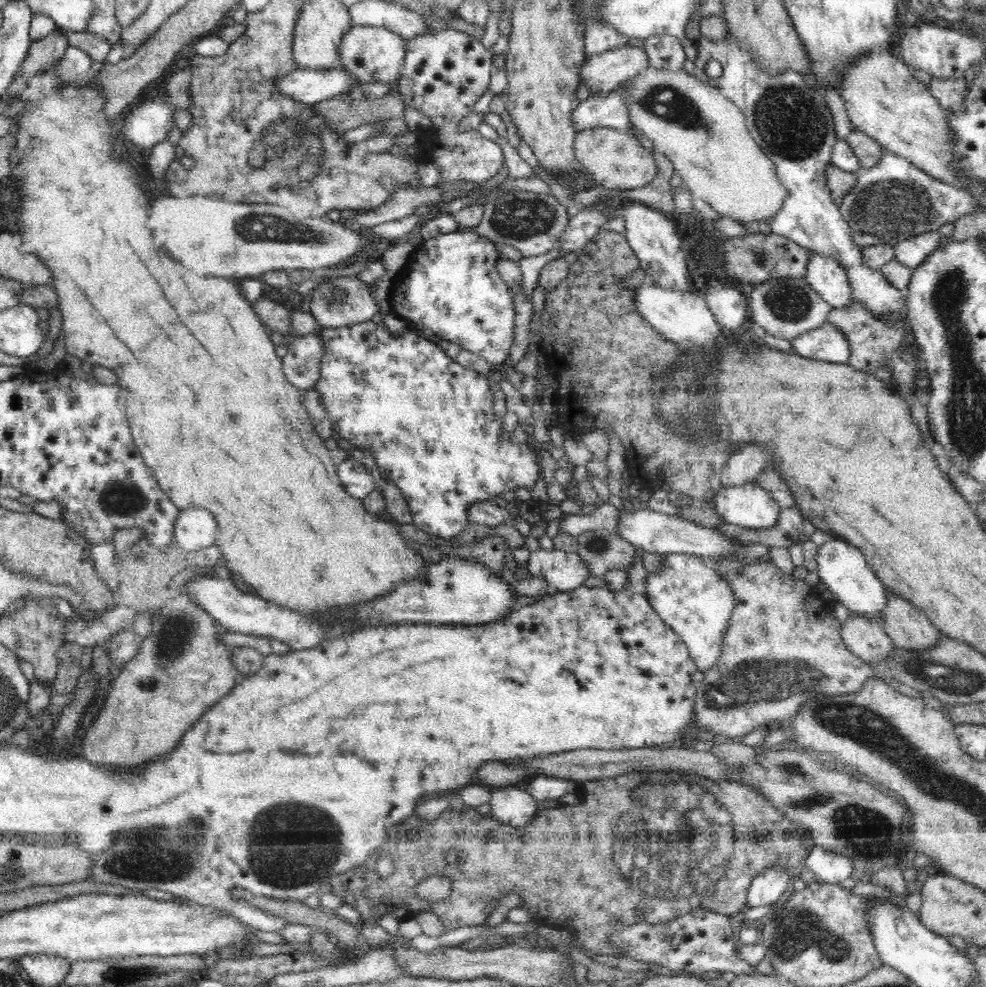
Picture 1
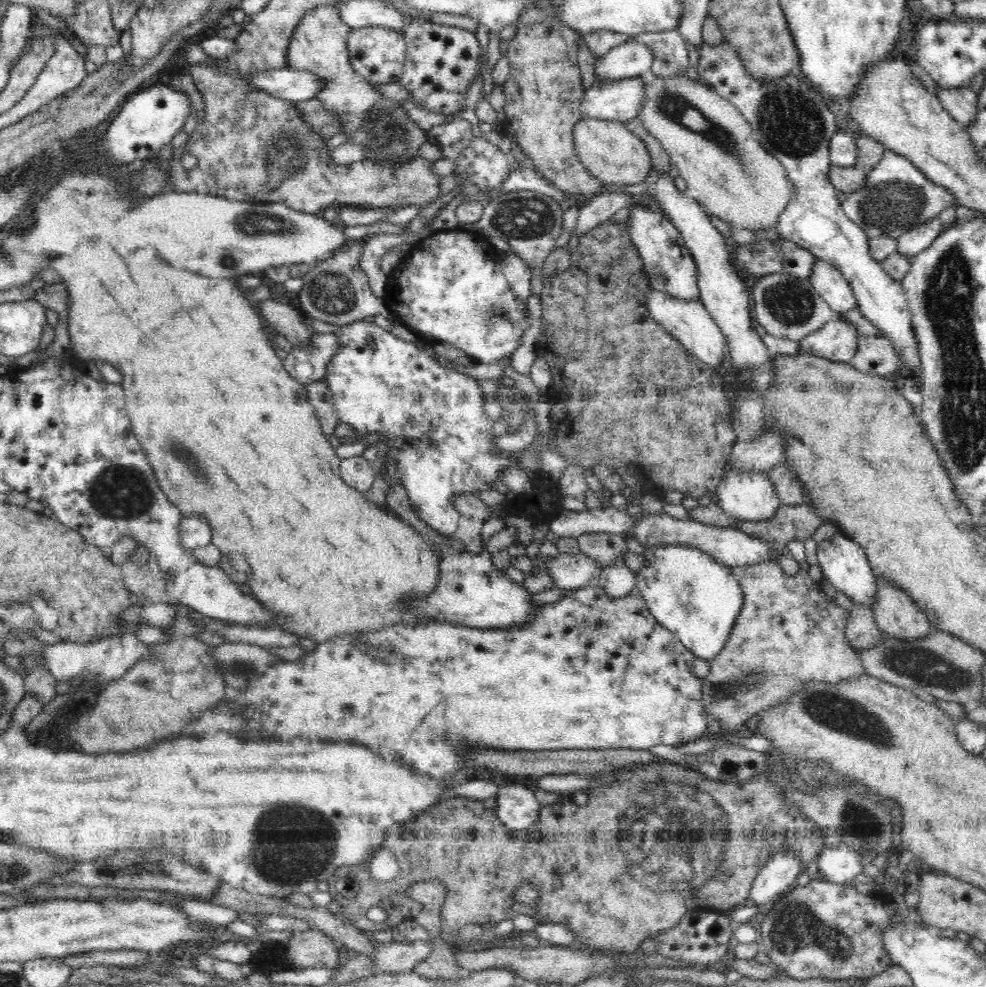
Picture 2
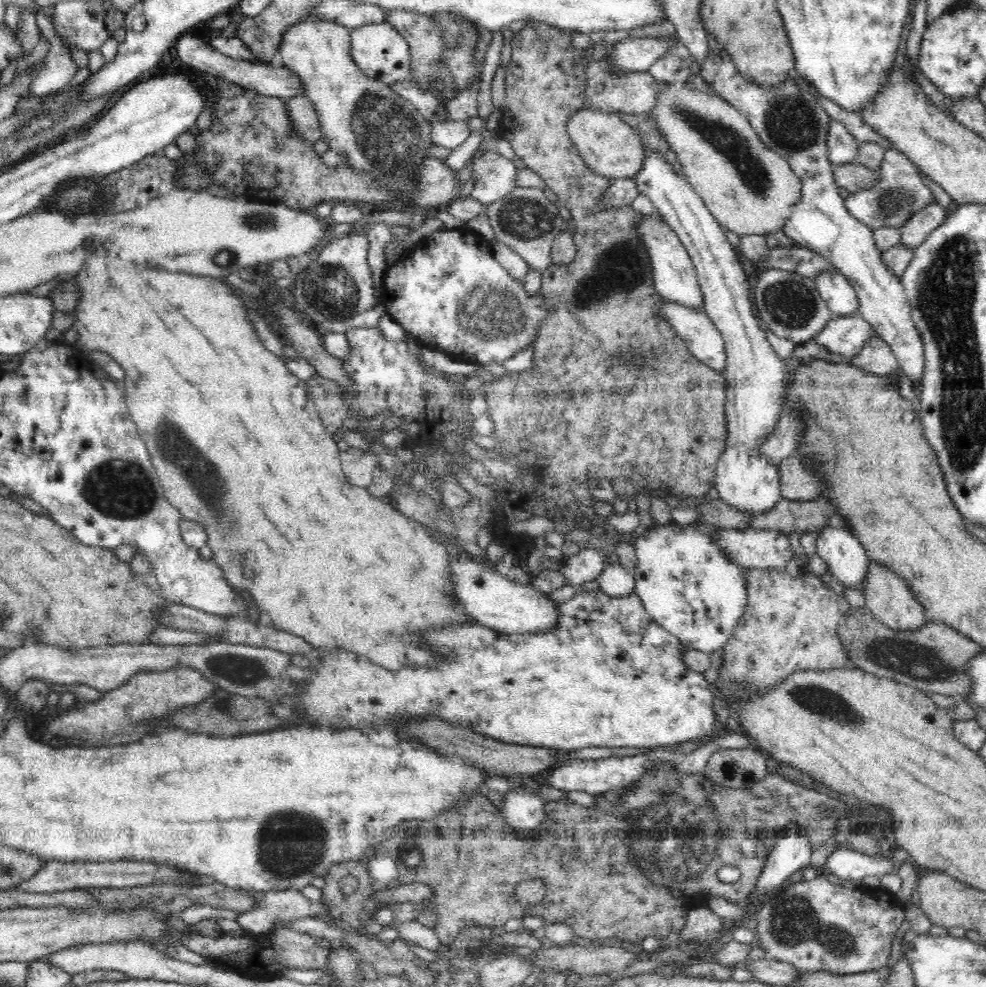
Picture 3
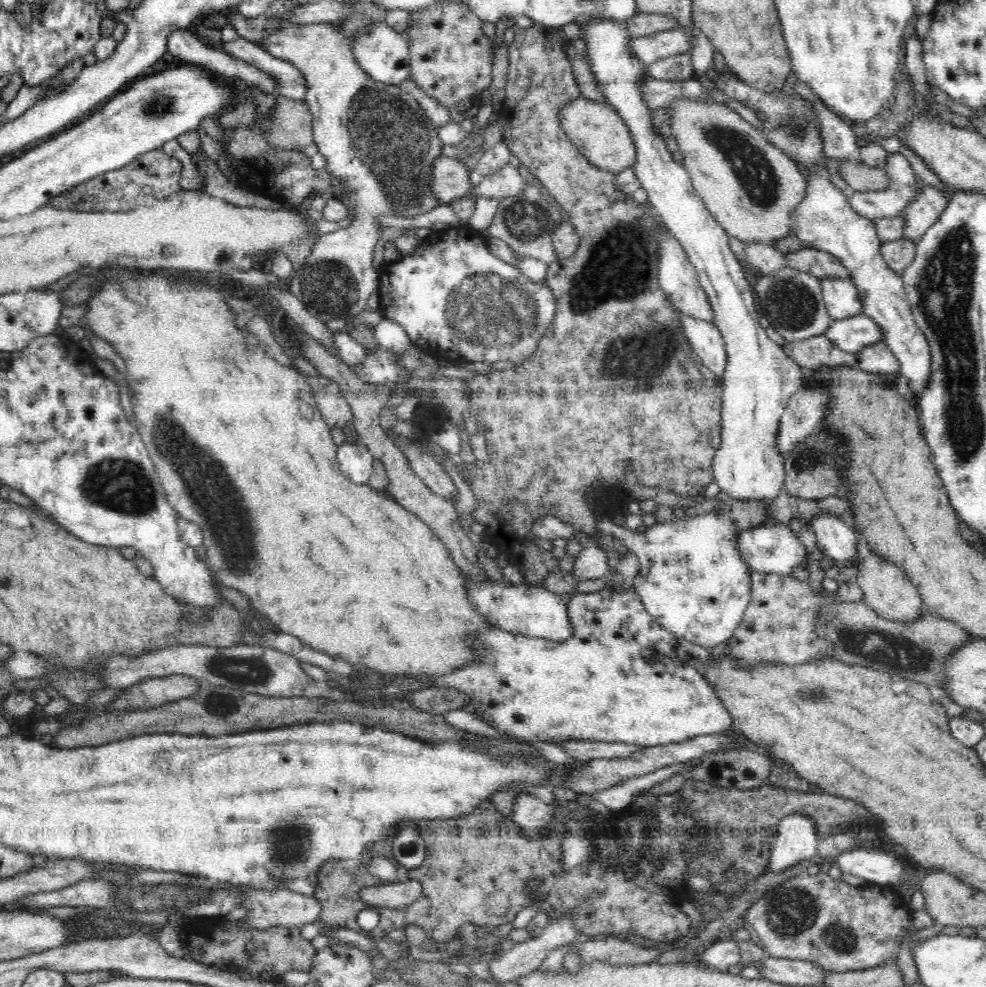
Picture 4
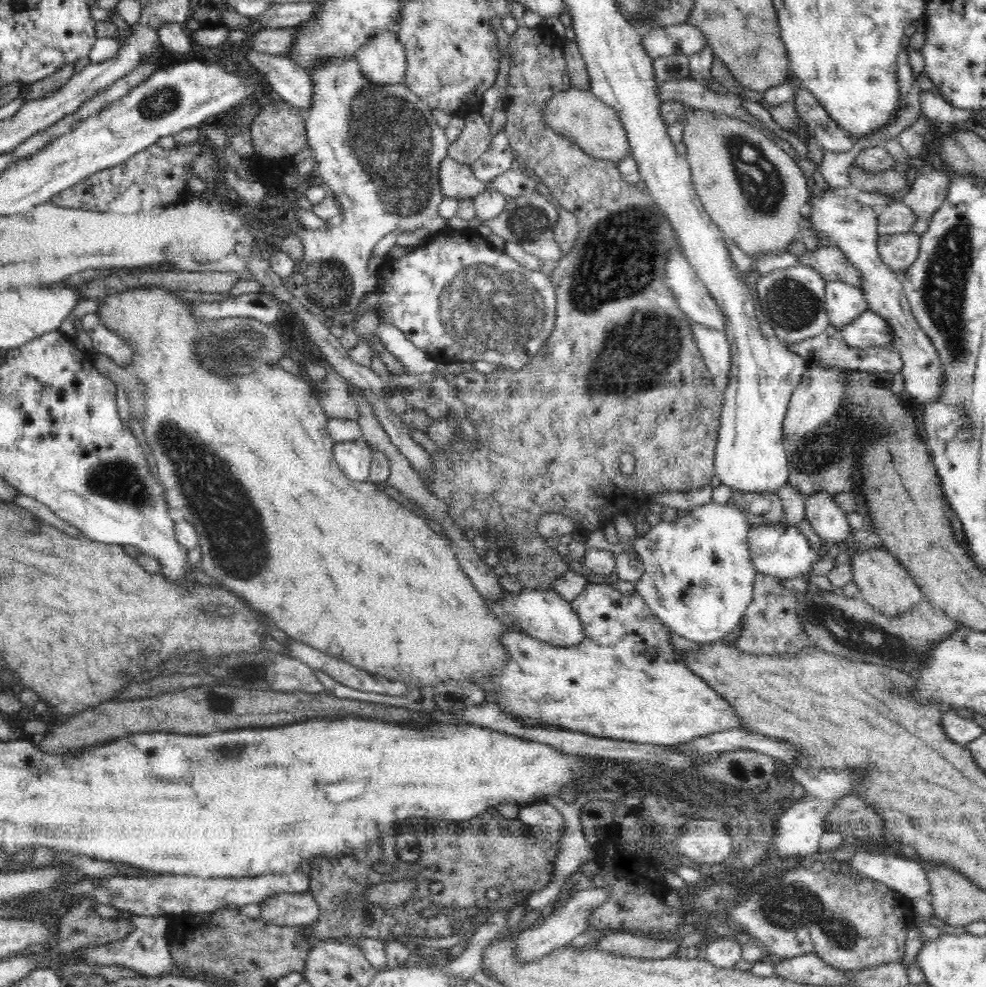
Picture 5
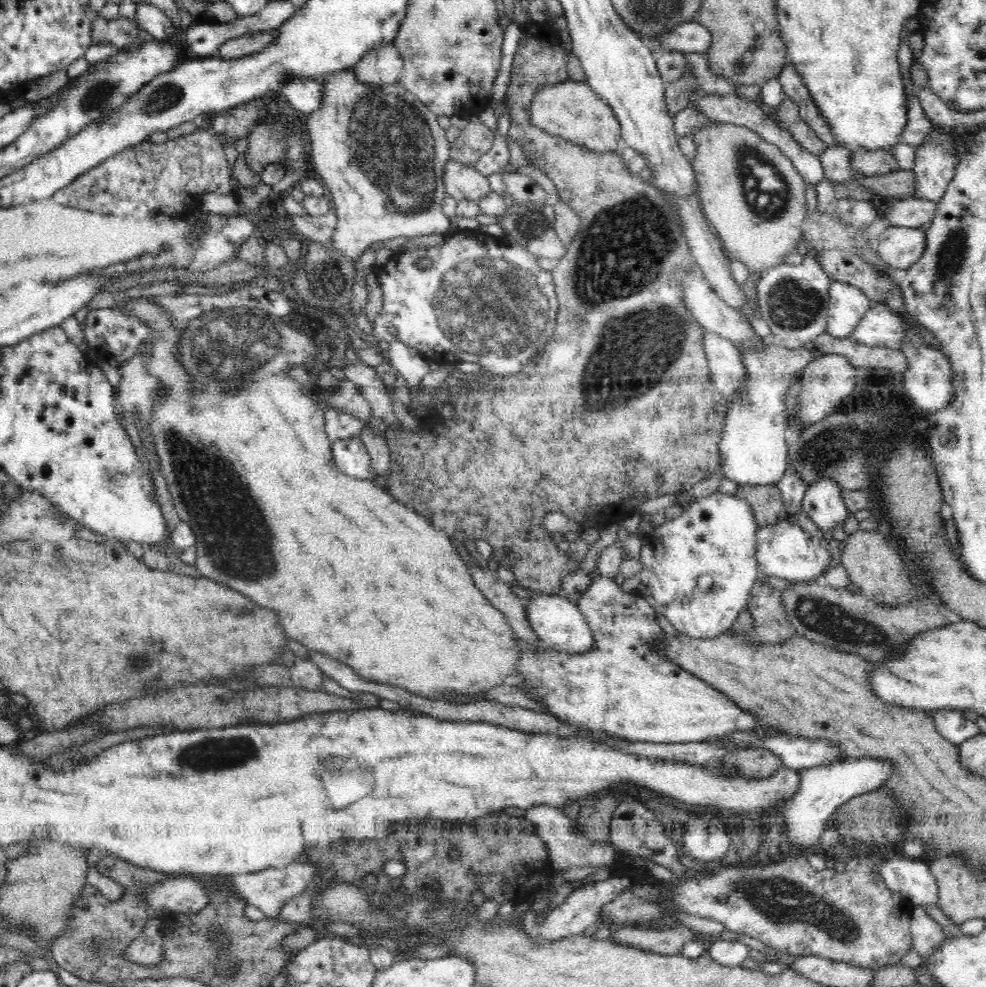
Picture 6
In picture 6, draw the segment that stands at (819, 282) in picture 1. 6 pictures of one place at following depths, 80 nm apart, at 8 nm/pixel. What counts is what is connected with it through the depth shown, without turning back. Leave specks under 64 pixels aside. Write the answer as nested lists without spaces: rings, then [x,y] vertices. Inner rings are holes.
[[[834,281],[828,294],[827,332],[834,338],[850,338],[852,330],[875,302],[858,288],[844,282]]]

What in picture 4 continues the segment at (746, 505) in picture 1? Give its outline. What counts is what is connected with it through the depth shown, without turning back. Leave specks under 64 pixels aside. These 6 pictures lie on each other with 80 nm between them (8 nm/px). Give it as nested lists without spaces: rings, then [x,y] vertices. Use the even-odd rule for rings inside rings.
[[[612,18],[608,20],[588,20],[588,24],[582,26],[582,41],[586,44],[587,60],[591,62],[592,74],[597,89],[602,92],[608,105],[620,115],[626,126],[631,130],[632,141],[636,146],[636,162],[634,173],[640,181],[641,187],[647,192],[647,200],[652,208],[663,218],[663,222],[680,243],[680,246],[688,255],[688,260],[693,264],[699,276],[702,289],[710,301],[714,324],[720,329],[726,352],[727,365],[721,379],[723,390],[721,402],[721,436],[718,441],[719,449],[715,451],[713,458],[713,481],[718,483],[721,493],[729,500],[741,502],[772,502],[778,494],[784,492],[786,471],[784,470],[784,457],[776,447],[776,436],[780,428],[780,420],[788,406],[789,398],[803,386],[802,376],[805,370],[798,366],[794,359],[786,356],[784,349],[766,336],[765,328],[760,325],[756,315],[757,299],[754,289],[751,288],[740,261],[728,246],[728,234],[722,225],[712,216],[705,207],[700,195],[691,183],[688,170],[680,161],[674,160],[658,131],[652,125],[653,110],[642,97],[643,79],[648,72],[648,67],[638,57],[634,57],[629,50],[631,42],[629,30],[625,24],[621,24]]]

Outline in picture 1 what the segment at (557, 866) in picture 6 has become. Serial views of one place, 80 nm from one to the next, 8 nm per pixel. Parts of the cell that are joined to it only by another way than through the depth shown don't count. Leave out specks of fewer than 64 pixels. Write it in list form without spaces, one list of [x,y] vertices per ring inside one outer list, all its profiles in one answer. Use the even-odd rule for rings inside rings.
[[[515,786],[495,789],[489,803],[496,819],[516,828],[532,822],[540,808],[530,791]]]

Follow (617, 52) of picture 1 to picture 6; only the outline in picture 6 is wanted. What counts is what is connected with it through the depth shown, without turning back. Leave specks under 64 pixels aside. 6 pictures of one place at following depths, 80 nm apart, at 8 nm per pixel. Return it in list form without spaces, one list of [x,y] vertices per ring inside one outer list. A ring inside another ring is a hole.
[[[689,21],[678,26],[659,42],[659,48],[666,53],[678,52],[690,54],[706,54],[713,42],[712,34],[696,21]]]

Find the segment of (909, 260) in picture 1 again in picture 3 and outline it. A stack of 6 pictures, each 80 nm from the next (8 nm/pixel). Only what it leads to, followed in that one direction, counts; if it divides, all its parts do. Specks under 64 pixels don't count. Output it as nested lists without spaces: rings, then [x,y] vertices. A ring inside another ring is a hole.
[[[932,201],[924,206],[923,209],[917,210],[912,216],[900,227],[902,245],[914,250],[920,246],[921,242],[934,230],[940,226],[947,217],[948,212],[944,205],[938,201]]]

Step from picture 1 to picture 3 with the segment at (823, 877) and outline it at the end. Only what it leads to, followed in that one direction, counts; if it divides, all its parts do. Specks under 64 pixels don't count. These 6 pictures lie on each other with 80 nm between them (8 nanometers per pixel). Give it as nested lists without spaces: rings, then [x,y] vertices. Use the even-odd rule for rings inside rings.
[[[846,846],[838,847],[826,858],[823,871],[836,874],[845,882],[852,880],[855,883],[866,876],[880,877],[896,873],[894,863],[885,851],[879,857],[869,856]]]

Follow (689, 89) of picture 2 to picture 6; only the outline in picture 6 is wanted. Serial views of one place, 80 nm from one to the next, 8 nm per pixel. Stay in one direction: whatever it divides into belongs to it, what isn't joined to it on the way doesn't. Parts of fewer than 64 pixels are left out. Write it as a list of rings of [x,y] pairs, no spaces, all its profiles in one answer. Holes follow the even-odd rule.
[[[708,120],[692,135],[698,147],[692,164],[696,192],[705,218],[719,235],[727,256],[740,260],[749,273],[760,276],[766,270],[783,264],[783,257],[794,253],[798,240],[803,237],[807,210],[807,183],[792,161],[774,144],[766,142],[756,131],[745,126]]]

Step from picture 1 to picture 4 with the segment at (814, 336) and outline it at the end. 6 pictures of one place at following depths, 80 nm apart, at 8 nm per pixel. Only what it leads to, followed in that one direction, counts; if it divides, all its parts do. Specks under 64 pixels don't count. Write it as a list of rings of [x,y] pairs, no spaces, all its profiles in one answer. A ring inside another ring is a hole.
[[[864,313],[833,320],[824,333],[839,348],[853,354],[883,340],[880,326]]]

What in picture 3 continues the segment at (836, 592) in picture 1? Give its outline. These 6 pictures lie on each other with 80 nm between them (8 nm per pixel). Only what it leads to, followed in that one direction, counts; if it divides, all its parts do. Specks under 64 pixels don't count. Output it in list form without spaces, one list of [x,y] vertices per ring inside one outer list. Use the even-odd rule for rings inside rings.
[[[825,525],[817,532],[816,547],[818,556],[840,584],[861,590],[870,559],[858,537],[848,528]]]

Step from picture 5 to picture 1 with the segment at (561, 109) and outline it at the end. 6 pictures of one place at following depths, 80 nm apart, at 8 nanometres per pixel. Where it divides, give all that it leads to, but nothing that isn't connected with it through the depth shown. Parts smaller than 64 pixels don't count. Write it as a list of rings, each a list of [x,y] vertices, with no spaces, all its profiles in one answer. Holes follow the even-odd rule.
[[[595,126],[579,130],[575,135],[573,148],[576,159],[598,186],[633,193],[637,188],[650,184],[656,176],[653,154],[632,133],[612,127]]]

